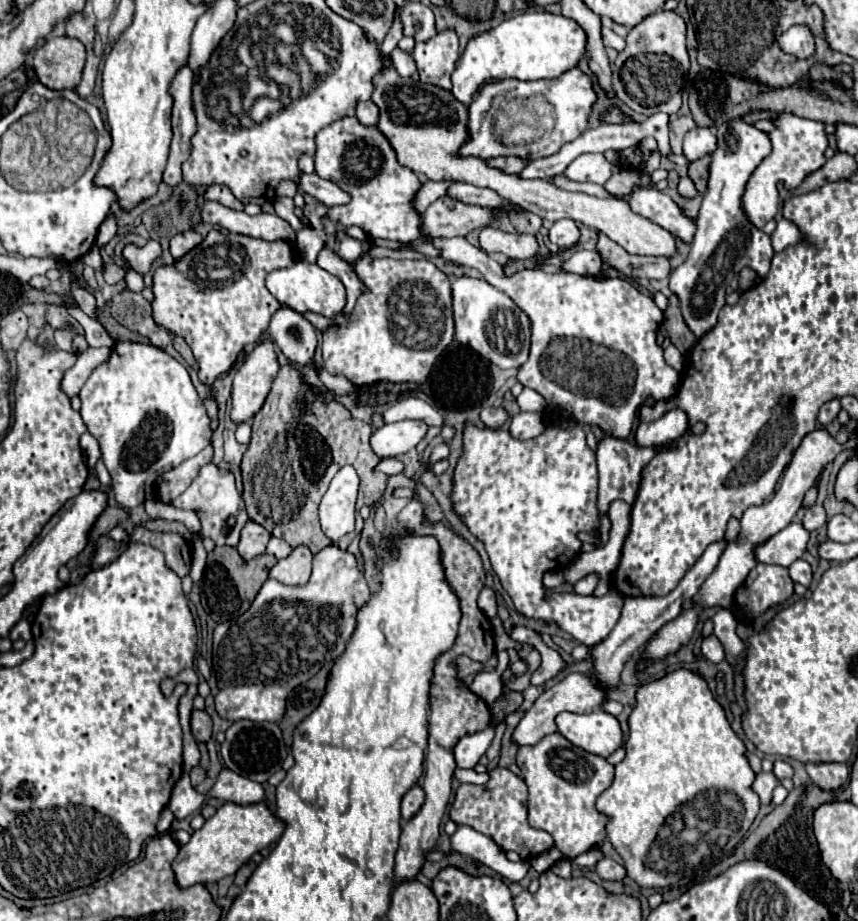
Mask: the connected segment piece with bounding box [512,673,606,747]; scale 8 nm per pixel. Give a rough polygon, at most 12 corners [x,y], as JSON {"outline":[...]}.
{"outline":[[566,675],[546,689],[512,733],[536,745],[556,733],[560,711],[592,713],[606,693],[590,675]]}

